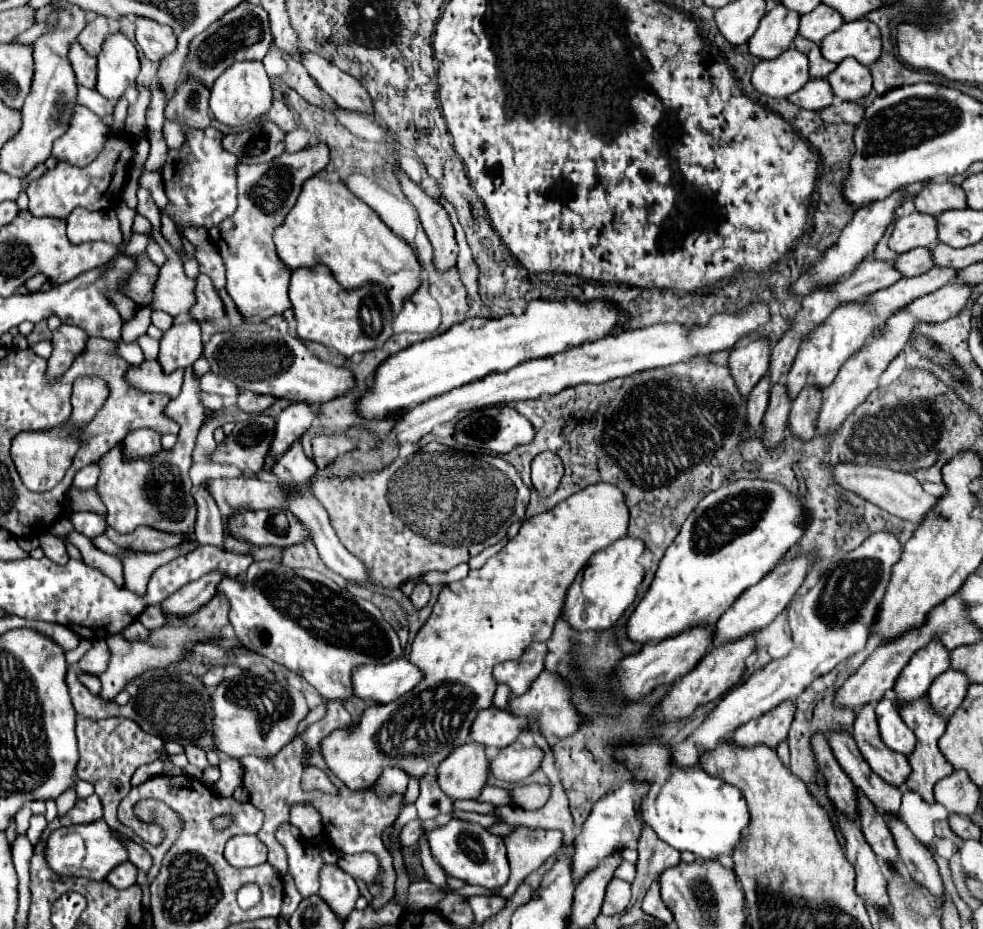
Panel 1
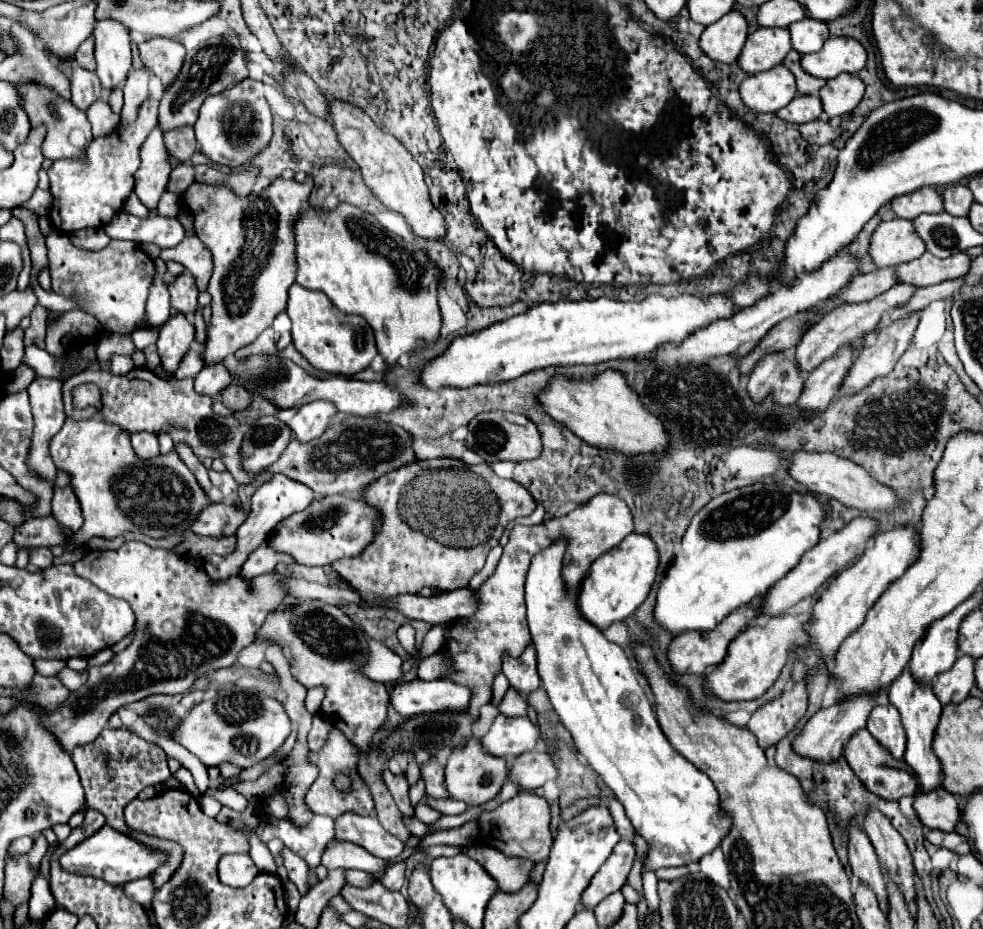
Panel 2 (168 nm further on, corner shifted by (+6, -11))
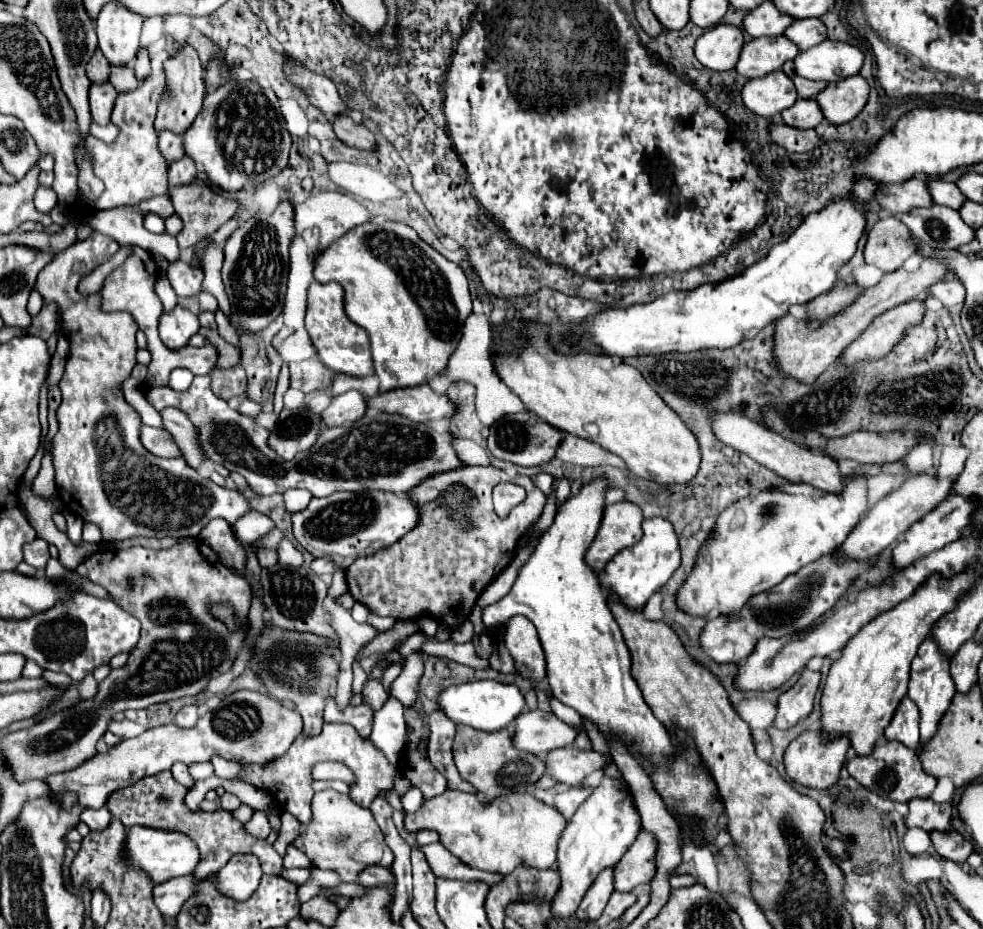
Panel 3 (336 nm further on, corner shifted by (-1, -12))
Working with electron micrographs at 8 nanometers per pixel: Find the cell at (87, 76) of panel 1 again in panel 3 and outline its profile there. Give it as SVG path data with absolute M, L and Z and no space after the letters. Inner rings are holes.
M105 82L105 84L91 84L89 102L91 102L93 122L97 122L101 126L109 124L115 98L117 98L117 92L115 92L115 88L109 82Z

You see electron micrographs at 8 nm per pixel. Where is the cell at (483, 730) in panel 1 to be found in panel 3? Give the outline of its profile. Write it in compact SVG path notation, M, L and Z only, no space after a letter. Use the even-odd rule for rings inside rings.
M529 710L523 712L511 726L513 744L531 754L547 754L551 750L571 746L579 730L565 724L551 712Z

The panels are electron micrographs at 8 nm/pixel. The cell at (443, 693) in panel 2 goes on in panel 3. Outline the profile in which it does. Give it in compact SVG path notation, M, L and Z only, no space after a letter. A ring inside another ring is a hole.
M475 680L459 686L451 686L439 696L441 710L457 724L467 724L475 730L495 732L507 728L523 710L527 710L525 698L515 684L501 684L497 680Z

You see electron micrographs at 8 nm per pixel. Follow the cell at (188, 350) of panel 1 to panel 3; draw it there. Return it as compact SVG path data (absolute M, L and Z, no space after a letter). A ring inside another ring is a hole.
M177 304L173 310L163 312L159 320L159 336L165 346L179 350L187 346L189 338L199 330L199 318L183 304Z

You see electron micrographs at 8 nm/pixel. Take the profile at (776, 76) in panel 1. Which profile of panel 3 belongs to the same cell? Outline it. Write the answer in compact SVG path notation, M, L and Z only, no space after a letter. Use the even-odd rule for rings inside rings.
M771 72L765 78L749 80L743 90L743 104L757 116L763 116L767 120L779 116L785 108L793 106L797 100L797 90L791 82L791 78L783 72Z

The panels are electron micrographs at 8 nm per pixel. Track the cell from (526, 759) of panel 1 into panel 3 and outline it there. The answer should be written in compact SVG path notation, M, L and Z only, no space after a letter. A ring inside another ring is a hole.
M577 746L559 748L547 754L547 772L555 776L557 782L579 786L585 776L595 770L605 770L611 760L595 750L581 750Z

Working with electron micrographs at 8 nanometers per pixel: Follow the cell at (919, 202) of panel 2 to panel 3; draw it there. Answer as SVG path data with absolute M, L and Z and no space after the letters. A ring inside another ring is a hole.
M923 176L909 178L907 182L899 182L895 186L879 186L879 190L875 192L875 200L891 214L903 214L911 208L933 204Z

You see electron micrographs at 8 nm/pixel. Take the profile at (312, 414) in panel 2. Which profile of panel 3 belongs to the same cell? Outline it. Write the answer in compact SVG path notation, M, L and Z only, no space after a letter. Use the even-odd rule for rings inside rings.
M349 390L345 394L333 396L327 410L321 412L321 418L327 426L343 426L363 418L367 412L367 394L361 390Z

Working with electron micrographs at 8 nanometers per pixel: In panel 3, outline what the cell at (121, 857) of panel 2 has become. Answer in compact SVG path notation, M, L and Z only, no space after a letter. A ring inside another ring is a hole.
M133 826L127 832L127 844L125 844L125 858L129 864L141 866L155 884L167 882L177 876L193 874L199 864L199 848L187 834L169 832L169 830L151 830L145 826Z

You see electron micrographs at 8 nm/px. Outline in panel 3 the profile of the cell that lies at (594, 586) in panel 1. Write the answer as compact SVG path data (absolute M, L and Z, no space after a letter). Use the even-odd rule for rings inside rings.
M661 516L643 520L643 538L641 542L621 550L607 566L605 574L599 576L603 588L613 588L615 598L619 598L625 606L633 610L641 610L649 596L659 590L679 568L681 564L681 552L679 552L679 540L675 530L671 528L671 522L667 522Z

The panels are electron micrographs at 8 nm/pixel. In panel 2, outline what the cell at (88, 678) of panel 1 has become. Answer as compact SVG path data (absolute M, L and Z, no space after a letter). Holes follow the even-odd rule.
M64 667L62 671L60 671L60 681L64 681L64 685L70 689L70 691L76 691L80 685L84 685L84 681L88 679L88 675L86 675L86 671L72 671L72 669L68 669L68 667Z

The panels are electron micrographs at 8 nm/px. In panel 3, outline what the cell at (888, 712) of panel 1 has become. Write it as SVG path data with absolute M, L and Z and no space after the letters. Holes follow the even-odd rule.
M903 698L891 718L889 726L885 728L887 740L903 742L907 748L915 750L919 746L919 708L911 698Z

